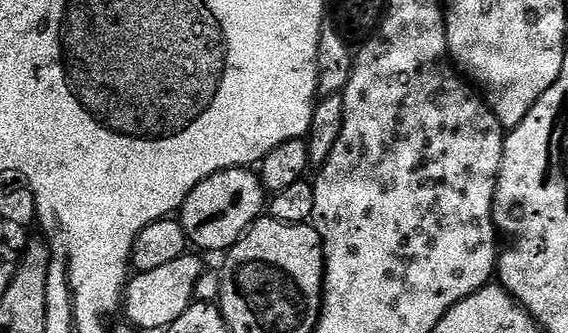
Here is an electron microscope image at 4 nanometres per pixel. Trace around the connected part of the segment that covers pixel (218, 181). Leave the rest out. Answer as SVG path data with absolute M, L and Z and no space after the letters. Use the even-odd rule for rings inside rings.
M253 169L221 170L208 176L208 180L192 188L180 211L187 243L191 247L199 246L194 247L199 251L229 250L246 235L250 225L263 217L267 202L268 194L262 189L262 179Z

